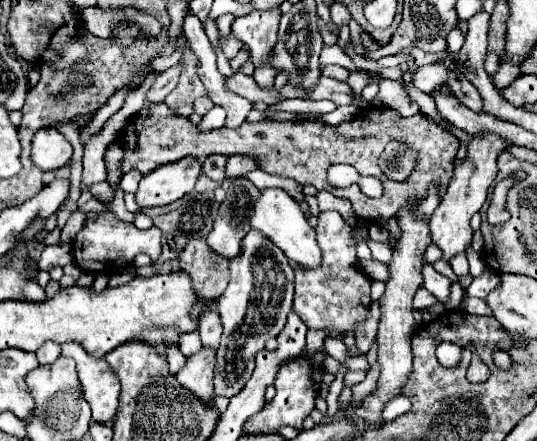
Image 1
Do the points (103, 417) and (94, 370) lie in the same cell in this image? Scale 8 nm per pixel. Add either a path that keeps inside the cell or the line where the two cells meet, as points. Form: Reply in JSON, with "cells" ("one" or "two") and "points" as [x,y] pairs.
{"cells":"one","points":[[93,395]]}

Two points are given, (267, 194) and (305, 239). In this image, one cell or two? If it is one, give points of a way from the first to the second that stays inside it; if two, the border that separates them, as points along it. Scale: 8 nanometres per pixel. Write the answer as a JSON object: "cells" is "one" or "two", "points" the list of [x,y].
{"cells":"one","points":[[279,219]]}

